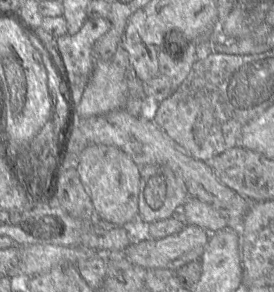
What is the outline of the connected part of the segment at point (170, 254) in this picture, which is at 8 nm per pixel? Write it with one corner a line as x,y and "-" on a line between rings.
191,224
178,233
164,238
146,238
132,242
124,251
123,255
133,264
148,269
168,269
176,271
181,266
199,260
208,243
210,232

